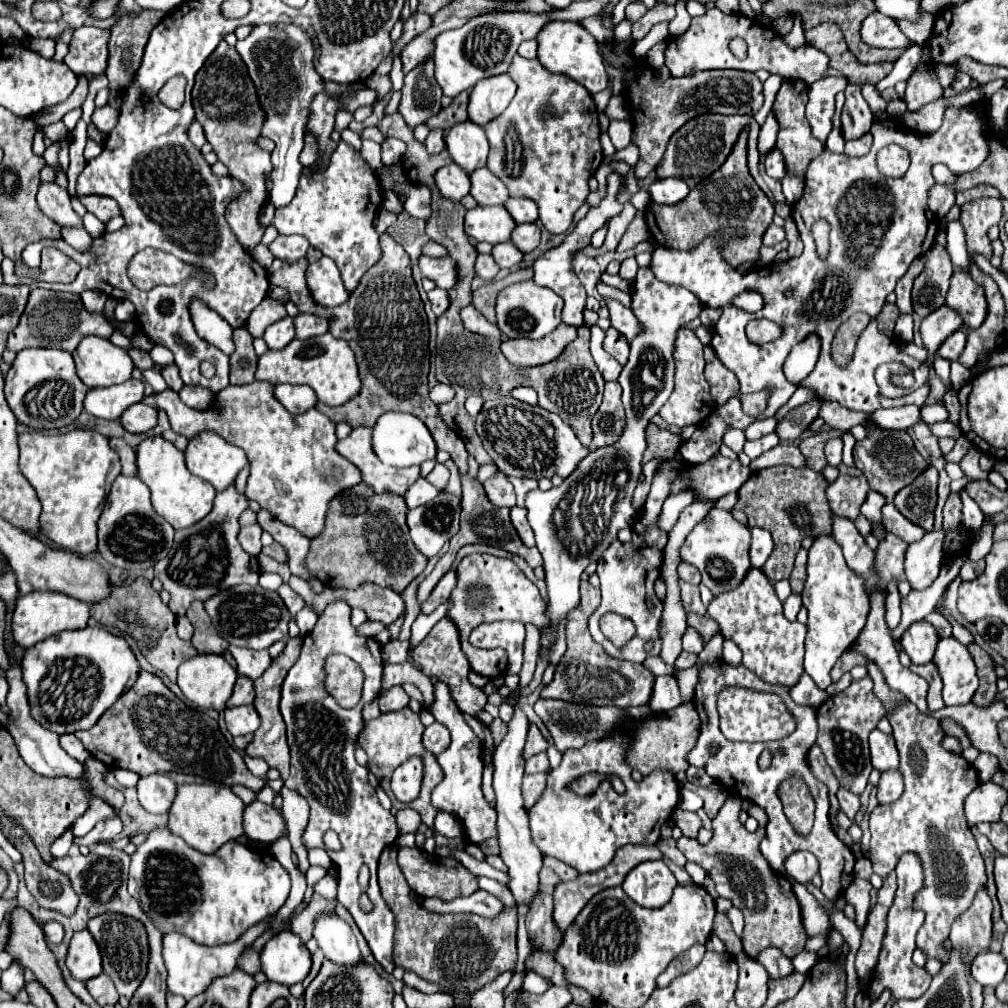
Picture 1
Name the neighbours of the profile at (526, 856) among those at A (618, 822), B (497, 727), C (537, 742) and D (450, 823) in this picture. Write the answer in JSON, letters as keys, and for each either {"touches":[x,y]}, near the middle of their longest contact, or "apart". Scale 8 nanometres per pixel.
{"A":{"touches":[531,835]},"B":{"touches":[504,735]},"C":{"touches":[525,742]},"D":"apart"}

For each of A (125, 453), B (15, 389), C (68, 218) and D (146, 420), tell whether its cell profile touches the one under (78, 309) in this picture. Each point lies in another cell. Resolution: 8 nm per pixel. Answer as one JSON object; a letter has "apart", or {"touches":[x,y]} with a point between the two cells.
{"A":"apart","B":{"touches":[41,347]},"C":"apart","D":"apart"}

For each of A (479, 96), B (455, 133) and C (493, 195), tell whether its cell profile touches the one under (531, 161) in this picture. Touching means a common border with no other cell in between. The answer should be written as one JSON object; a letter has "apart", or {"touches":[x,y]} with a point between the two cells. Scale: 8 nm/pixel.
{"A":{"touches":[509,102]},"B":{"touches":[488,144]},"C":{"touches":[499,179]}}

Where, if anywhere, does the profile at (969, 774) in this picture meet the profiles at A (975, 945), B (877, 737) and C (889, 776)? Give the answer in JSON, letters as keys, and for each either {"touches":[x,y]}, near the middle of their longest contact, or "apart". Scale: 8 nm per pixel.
{"A":{"touches":[964,911]},"B":{"touches":[897,750]},"C":{"touches":[900,793]}}

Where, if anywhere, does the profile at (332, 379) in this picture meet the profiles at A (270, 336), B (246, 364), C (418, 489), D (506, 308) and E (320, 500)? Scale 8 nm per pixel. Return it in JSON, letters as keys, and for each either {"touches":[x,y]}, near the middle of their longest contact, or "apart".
{"A":{"touches":[283,348]},"B":{"touches":[256,369]},"C":"apart","D":"apart","E":{"touches":[265,381]}}

